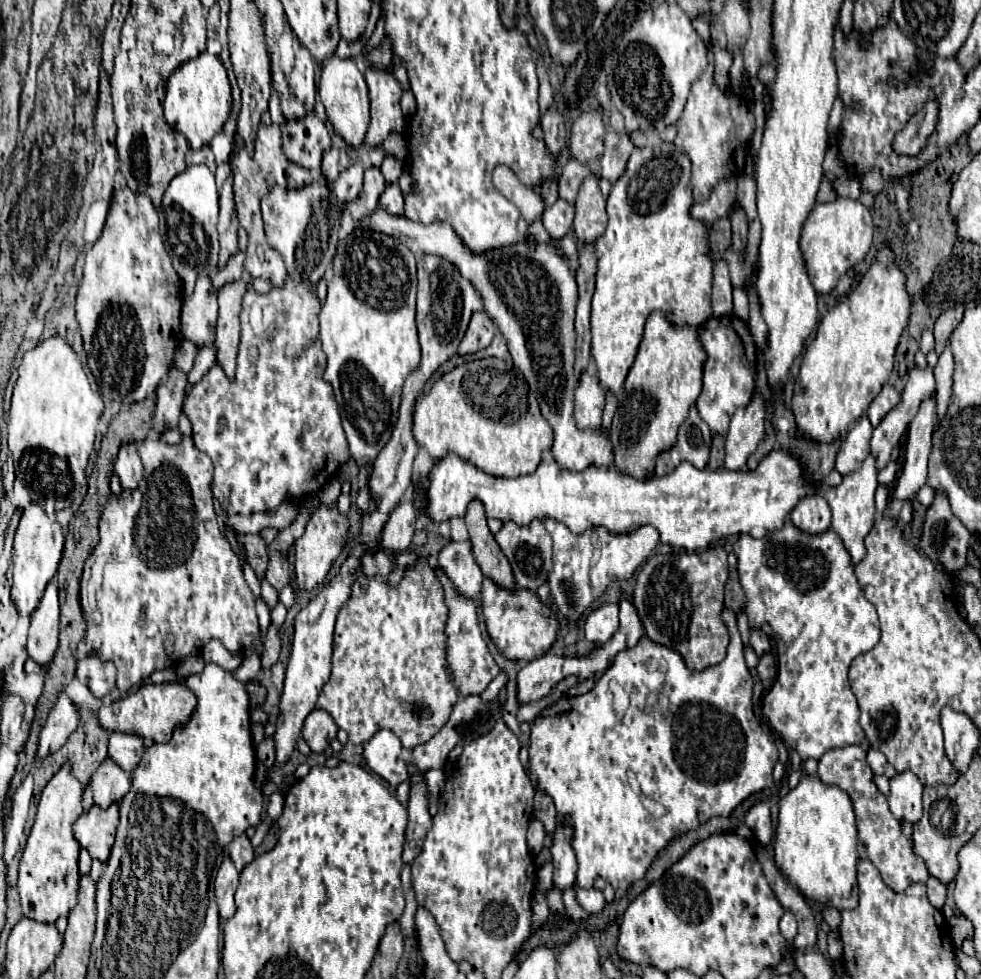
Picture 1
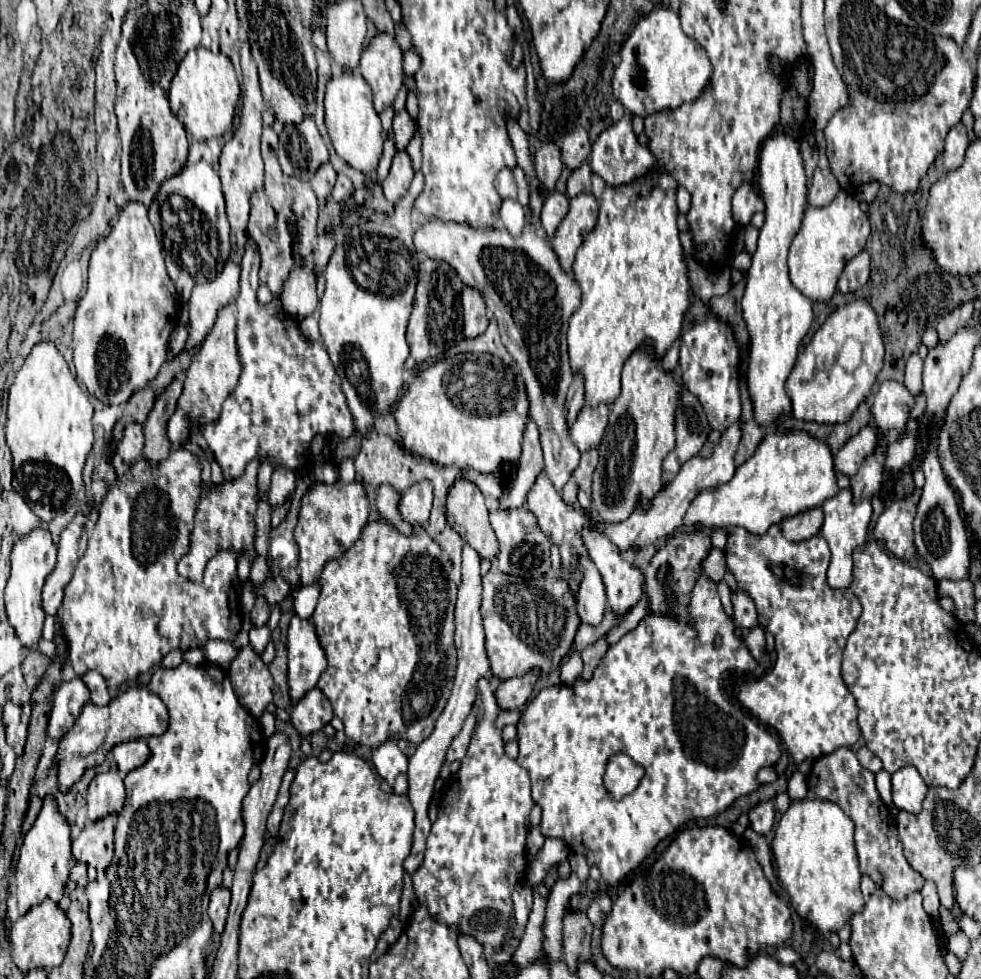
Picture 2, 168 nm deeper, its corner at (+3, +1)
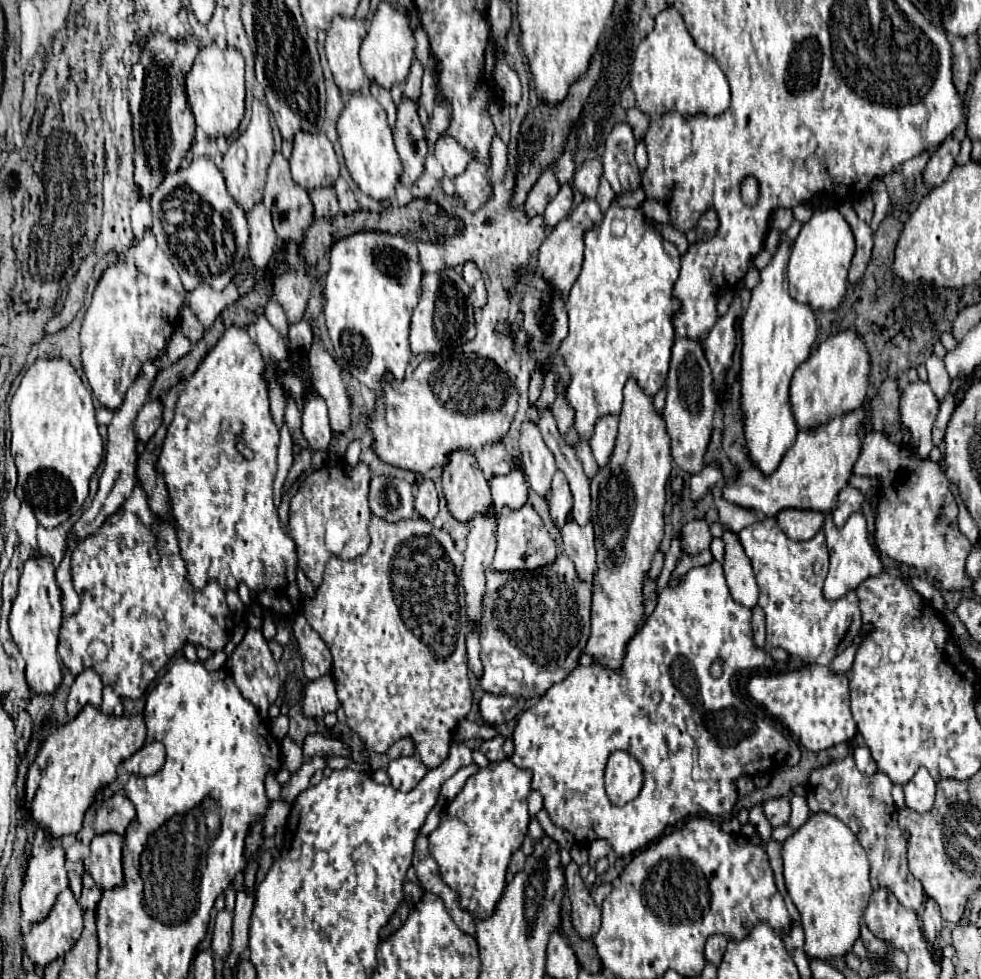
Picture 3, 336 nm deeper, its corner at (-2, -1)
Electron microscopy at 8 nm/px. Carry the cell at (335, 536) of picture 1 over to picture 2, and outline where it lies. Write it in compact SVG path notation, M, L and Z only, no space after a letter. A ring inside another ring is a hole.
M343 482L335 484L315 484L301 500L299 520L295 526L295 542L299 546L299 564L297 572L303 586L315 584L319 580L319 570L327 560L341 556L347 548L355 544L361 534L361 528L367 524L369 500L361 482Z

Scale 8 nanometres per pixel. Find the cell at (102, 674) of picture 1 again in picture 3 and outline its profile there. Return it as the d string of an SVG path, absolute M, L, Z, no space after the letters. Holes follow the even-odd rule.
M104 686L100 710L104 714L110 714L110 716L122 716L122 702L120 702L120 698L114 694L114 690L110 686Z

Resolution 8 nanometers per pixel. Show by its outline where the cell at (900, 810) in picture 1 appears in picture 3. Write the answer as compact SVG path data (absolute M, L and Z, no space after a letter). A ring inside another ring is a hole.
M920 768L902 788L904 788L904 802L910 810L916 810L920 814L930 812L936 794L936 782L932 780L926 768Z

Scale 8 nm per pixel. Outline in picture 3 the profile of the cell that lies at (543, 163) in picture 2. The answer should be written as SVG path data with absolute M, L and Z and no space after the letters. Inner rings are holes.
M548 168L544 170L544 174L538 178L538 182L532 186L528 198L526 198L526 204L524 204L524 210L528 216L536 216L536 214L544 214L548 202L558 194L560 190L560 184L554 176L554 170Z

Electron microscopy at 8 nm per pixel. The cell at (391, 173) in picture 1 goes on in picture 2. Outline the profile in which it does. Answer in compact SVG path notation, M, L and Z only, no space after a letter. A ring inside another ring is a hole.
M405 108L395 114L395 118L393 118L393 132L395 132L397 150L405 148L405 146L409 144L409 140L413 138L413 134L415 134L415 122L413 122L413 118L407 114Z

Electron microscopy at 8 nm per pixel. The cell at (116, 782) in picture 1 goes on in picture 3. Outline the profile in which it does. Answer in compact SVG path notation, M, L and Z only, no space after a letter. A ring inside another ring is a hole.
M114 794L110 800L102 802L96 808L94 830L98 834L104 834L104 832L124 834L126 826L132 822L134 814L136 814L134 804L124 794Z

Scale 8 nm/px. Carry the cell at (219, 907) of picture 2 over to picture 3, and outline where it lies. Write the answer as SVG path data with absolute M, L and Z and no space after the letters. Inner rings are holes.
M220 910L216 914L216 924L214 924L214 936L212 936L212 952L218 958L226 958L230 952L230 940L232 940L232 912L230 910Z

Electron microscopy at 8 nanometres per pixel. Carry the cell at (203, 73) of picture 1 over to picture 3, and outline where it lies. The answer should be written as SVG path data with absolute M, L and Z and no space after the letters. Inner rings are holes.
M210 44L200 50L192 70L186 74L188 106L196 118L196 126L204 130L208 138L232 136L245 114L245 62L236 48L220 50Z

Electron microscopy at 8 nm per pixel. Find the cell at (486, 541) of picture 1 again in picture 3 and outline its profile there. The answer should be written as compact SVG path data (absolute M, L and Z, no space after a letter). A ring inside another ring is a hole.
M470 452L450 454L450 464L444 468L442 490L448 510L458 522L468 522L490 512L492 500L488 480Z

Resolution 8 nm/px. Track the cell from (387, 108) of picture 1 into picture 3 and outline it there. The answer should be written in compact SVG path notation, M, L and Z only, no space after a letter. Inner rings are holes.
M382 2L372 18L368 36L364 38L360 48L360 62L368 80L386 90L390 90L394 84L402 84L410 74L412 58L414 58L414 34L408 26L406 12L398 6L390 6Z

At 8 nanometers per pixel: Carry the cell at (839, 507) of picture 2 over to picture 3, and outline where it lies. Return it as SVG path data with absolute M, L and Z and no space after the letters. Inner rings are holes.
M862 512L852 514L842 528L838 528L832 520L832 514L828 514L826 522L824 522L824 534L826 534L826 542L828 542L828 552L830 552L830 570L828 570L828 576L824 582L826 600L838 600L848 590L856 590L862 580L882 572L884 566L880 562L878 552L874 550L874 546L868 540L866 516Z

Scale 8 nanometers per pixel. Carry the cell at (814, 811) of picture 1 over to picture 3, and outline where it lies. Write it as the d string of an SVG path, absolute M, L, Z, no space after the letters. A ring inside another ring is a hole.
M816 812L782 842L782 860L786 890L800 912L808 958L828 960L846 954L860 936L860 920L872 894L866 852L858 838L842 820Z

